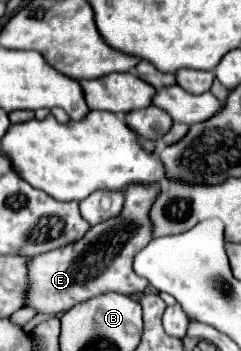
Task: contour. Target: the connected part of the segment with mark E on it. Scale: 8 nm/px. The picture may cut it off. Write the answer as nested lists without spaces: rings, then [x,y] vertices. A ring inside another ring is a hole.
[[[128,184],[124,188],[124,206],[120,216],[92,226],[82,238],[52,252],[28,260],[28,292],[26,304],[38,314],[62,314],[74,304],[104,292],[138,294],[144,292],[148,282],[132,270],[134,254],[152,240],[150,208],[162,184]],[[104,266],[104,268],[102,268]]]

